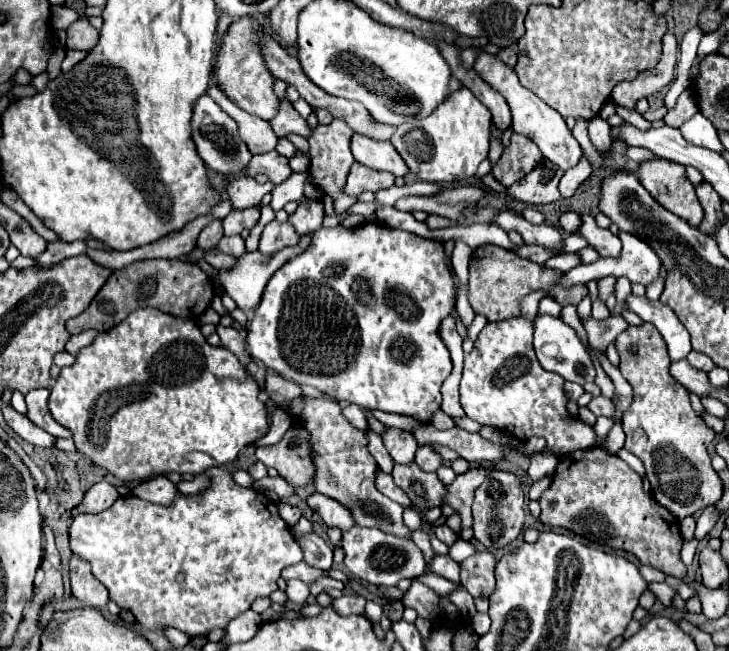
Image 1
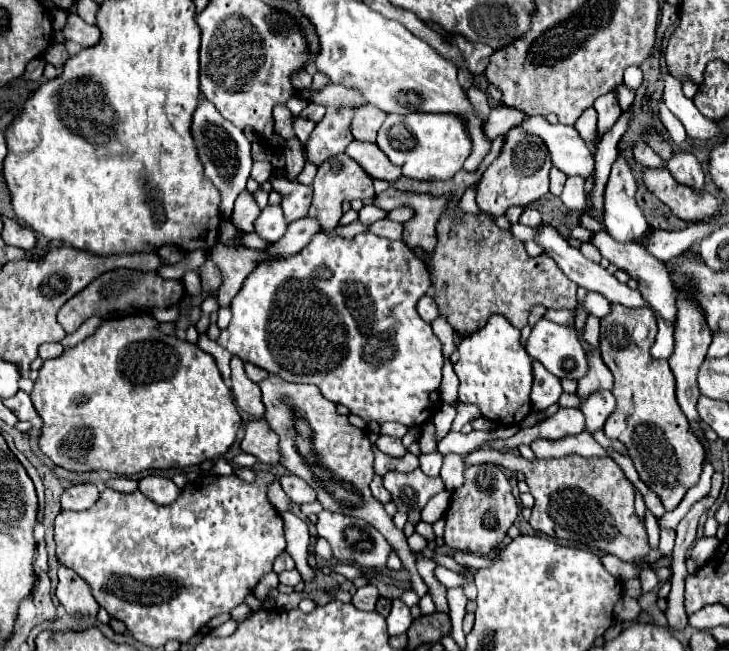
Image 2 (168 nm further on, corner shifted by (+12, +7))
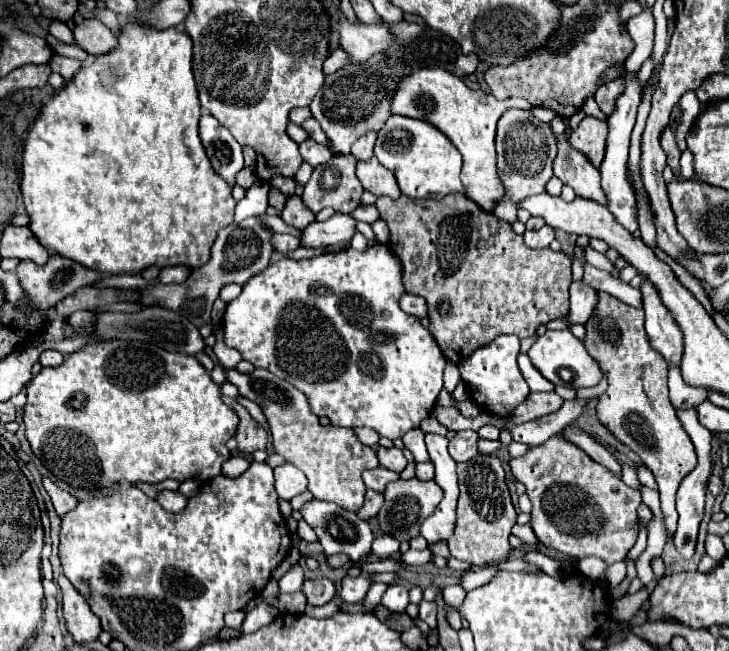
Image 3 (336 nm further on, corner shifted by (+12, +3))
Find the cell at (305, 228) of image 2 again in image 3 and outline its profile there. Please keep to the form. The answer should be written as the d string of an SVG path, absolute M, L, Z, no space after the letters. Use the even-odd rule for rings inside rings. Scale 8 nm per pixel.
M334 212L326 222L312 222L302 232L302 246L346 246L356 234L356 222L350 214Z

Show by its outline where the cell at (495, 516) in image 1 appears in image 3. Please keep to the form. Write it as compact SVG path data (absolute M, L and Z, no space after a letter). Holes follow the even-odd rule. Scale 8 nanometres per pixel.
M478 454L468 462L458 464L458 520L454 536L448 540L450 554L458 560L468 560L474 566L502 562L510 556L510 530L516 524L516 510L510 502L510 492L504 482L504 468L494 454Z

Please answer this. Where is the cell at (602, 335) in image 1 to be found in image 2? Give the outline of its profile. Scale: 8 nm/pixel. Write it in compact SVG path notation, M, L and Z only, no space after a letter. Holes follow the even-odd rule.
M592 348L588 354L588 374L578 380L578 394L586 400L594 390L610 390L612 388L612 372L602 362L600 350Z

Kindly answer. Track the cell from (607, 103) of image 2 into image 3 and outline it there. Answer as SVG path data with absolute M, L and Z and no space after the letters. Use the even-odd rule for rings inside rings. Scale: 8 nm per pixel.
M586 116L578 124L578 128L574 128L572 134L568 136L568 144L578 152L582 152L590 160L590 164L598 168L602 164L604 150L606 150L606 136L608 136L606 132L608 132L606 122Z

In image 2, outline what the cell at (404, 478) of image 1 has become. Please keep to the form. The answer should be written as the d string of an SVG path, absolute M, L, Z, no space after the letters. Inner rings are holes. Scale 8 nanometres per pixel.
M420 468L412 472L388 472L384 474L384 488L390 490L392 502L400 512L422 510L426 502L444 490L442 478L426 476Z

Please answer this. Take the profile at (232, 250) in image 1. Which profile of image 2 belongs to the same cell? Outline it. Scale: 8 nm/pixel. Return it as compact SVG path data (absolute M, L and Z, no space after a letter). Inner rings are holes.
M256 232L242 236L242 244L244 244L244 248L256 248L256 250L262 250L264 246L268 246L268 242L260 240L260 236Z

